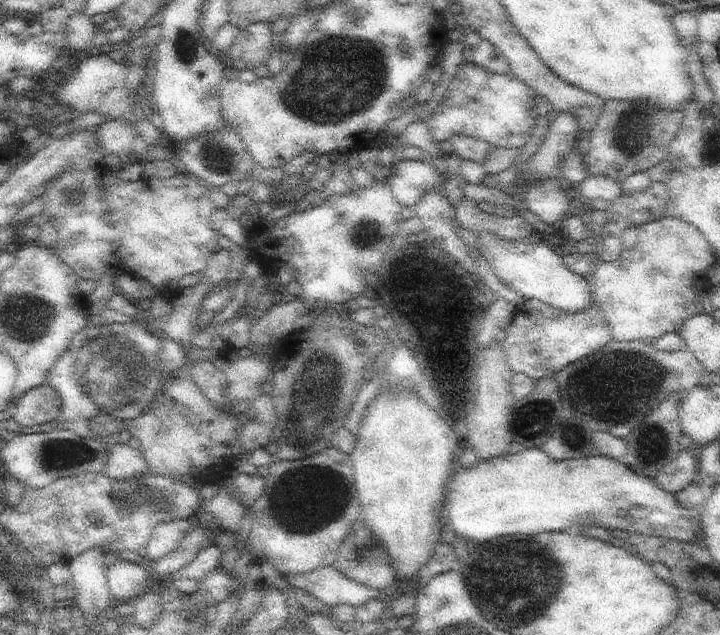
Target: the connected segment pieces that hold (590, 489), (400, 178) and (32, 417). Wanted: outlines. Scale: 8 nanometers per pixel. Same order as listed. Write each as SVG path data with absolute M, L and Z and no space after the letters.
M538 444L518 454L510 453L487 461L481 460L478 466L471 469L459 467L458 472L453 470L453 476L447 482L448 494L443 519L448 518L452 522L456 534L482 544L508 534L537 535L544 531L572 530L576 526L596 526L606 531L634 531L684 542L690 542L700 533L703 534L699 508L680 506L677 495L664 490L656 480L640 476L624 463L604 455L559 461L546 454Z
M402 158L392 169L387 183L393 197L403 207L414 207L427 188L443 185L445 180L432 162Z
M50 384L30 389L18 401L14 419L22 426L57 420L61 413L61 396Z

